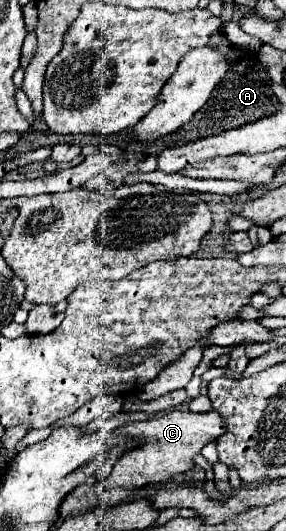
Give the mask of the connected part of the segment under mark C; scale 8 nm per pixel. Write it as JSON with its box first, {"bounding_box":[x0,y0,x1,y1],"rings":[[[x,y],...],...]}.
{"bounding_box":[58,411,226,513],"rings":[[[168,411],[158,413],[152,419],[146,421],[134,421],[126,423],[122,427],[116,427],[114,435],[124,435],[140,441],[138,447],[128,449],[122,453],[122,457],[116,459],[112,473],[94,485],[80,485],[68,497],[62,499],[62,505],[58,513],[70,513],[72,509],[92,509],[98,505],[116,505],[120,503],[120,491],[130,487],[144,487],[148,483],[164,483],[176,473],[190,471],[194,467],[192,457],[206,445],[210,439],[218,439],[226,431],[226,425],[222,417],[216,411],[210,413],[192,413],[192,411]]]}

